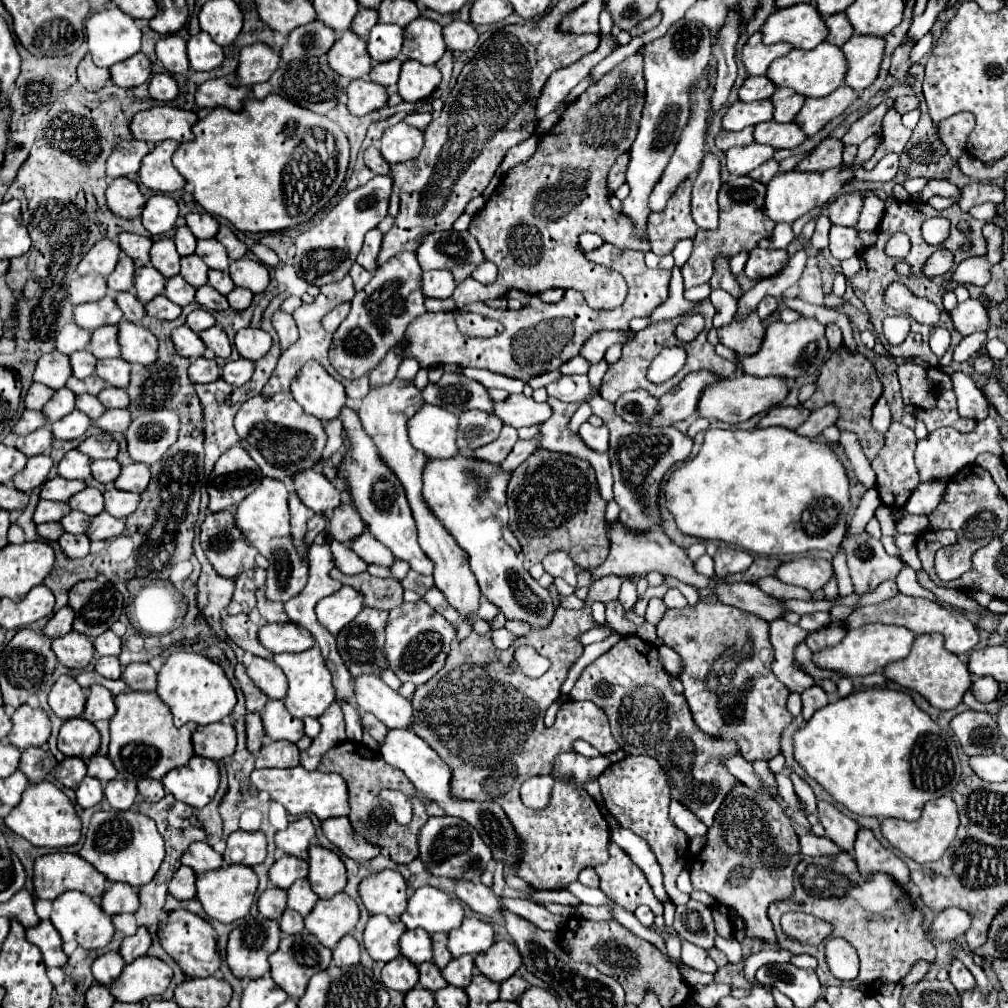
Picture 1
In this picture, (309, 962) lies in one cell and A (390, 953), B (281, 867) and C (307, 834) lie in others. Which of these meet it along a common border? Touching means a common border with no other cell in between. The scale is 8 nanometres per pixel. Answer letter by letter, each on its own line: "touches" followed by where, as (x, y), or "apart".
A: apart
B: apart
C: apart

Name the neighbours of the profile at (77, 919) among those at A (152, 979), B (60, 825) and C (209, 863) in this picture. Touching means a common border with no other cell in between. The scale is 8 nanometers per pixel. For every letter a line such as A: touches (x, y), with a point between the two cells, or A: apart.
A: apart
B: apart
C: apart

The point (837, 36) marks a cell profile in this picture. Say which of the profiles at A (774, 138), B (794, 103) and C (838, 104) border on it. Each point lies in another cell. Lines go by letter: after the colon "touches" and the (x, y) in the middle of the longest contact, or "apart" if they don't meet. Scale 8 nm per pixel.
A: apart
B: apart
C: apart

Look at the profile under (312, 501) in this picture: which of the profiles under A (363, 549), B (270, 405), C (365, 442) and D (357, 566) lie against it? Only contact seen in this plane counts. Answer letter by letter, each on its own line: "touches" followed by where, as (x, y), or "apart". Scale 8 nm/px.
A: apart
B: touches (303, 471)
C: touches (338, 487)
D: apart

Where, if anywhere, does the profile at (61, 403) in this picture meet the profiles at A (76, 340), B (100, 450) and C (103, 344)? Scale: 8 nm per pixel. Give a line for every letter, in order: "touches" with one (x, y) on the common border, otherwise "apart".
A: apart
B: apart
C: apart

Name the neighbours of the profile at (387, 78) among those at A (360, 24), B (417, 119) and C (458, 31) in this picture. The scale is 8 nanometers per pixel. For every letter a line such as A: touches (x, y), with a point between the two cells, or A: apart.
A: apart
B: apart
C: apart

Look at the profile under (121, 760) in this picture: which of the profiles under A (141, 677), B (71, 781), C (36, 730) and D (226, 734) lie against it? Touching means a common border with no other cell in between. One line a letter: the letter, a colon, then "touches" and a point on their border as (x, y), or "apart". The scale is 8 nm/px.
A: touches (141, 690)
B: apart
C: apart
D: touches (191, 740)

